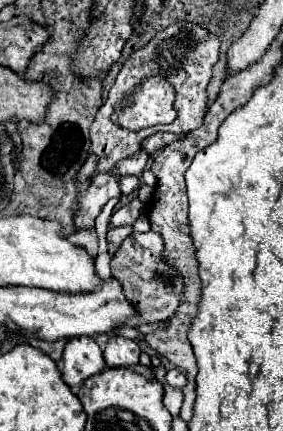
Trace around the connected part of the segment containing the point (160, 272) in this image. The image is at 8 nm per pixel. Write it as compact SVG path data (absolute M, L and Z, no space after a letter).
M154 231L148 233L132 233L130 237L124 239L124 243L118 247L118 251L110 259L110 269L112 277L120 281L122 291L126 291L126 299L138 307L138 319L130 323L130 327L138 325L148 325L148 323L158 323L166 321L178 307L180 297L182 297L182 279L174 267L164 263L160 257L162 251L162 237L156 235Z

